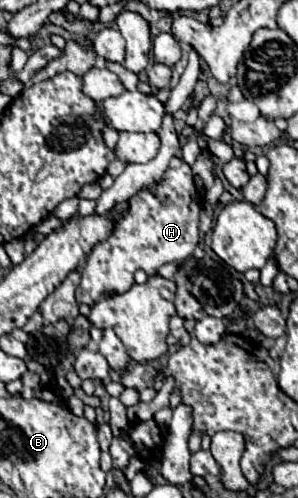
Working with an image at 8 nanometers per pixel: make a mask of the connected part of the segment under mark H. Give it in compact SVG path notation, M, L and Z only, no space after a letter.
M187 163L169 167L155 187L141 189L131 197L129 213L117 223L115 233L105 243L99 243L81 267L77 301L91 307L105 295L125 293L131 289L137 269L143 269L153 277L161 265L185 261L199 243L199 201L203 201L203 193L197 189Z

